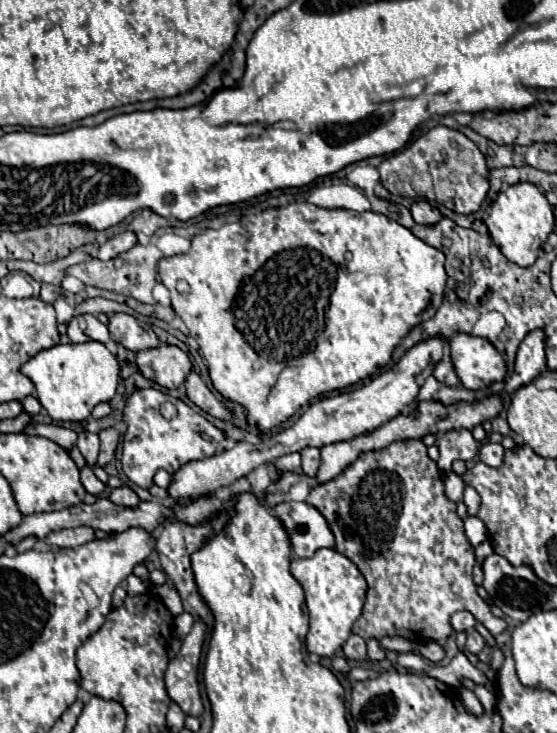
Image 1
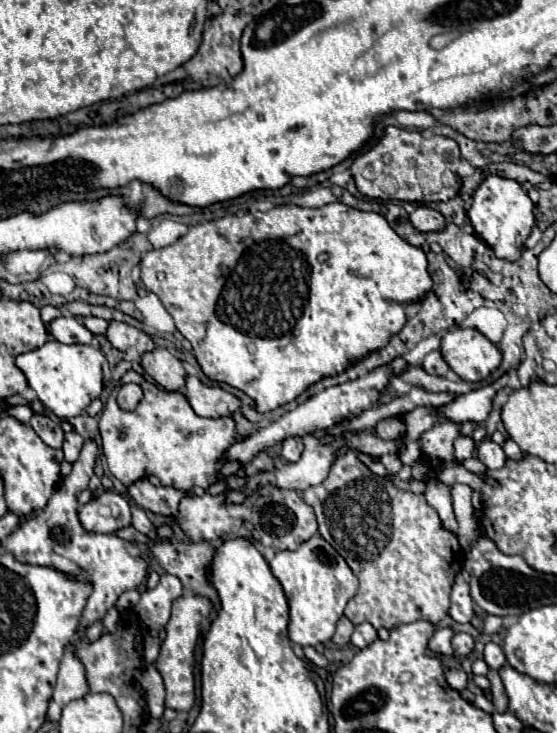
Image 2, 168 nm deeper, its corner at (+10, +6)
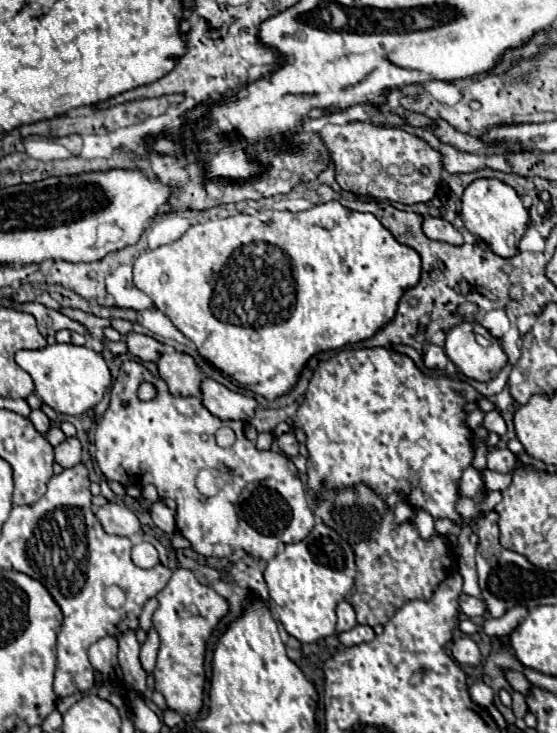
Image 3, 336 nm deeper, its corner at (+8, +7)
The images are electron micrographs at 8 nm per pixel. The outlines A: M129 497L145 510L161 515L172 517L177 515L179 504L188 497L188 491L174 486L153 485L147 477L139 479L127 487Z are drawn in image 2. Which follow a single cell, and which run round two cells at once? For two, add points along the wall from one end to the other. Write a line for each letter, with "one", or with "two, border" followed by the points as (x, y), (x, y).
A: one

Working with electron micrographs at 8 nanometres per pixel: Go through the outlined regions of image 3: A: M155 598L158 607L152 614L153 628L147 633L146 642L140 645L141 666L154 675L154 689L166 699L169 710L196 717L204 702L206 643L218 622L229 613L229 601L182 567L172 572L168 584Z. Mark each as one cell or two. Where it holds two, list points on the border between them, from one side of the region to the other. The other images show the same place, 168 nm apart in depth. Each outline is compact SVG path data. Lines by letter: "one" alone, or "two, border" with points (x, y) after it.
A: two, border (152, 629), (157, 633), (159, 639), (152, 672)

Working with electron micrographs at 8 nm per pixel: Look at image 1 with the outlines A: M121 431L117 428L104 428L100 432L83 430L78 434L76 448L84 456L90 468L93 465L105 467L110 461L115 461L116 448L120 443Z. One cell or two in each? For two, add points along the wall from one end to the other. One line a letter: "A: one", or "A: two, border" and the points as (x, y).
A: two, border (98, 434), (99, 453), (95, 460), (96, 464)

